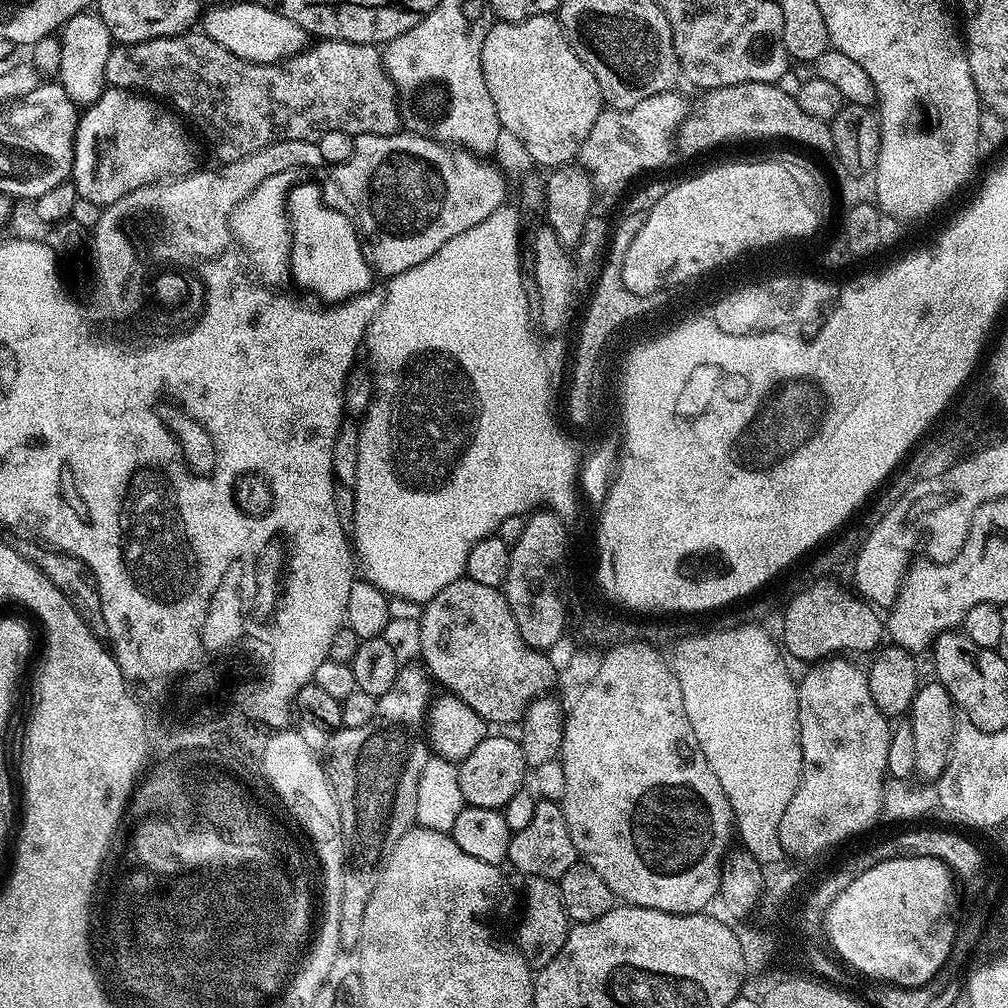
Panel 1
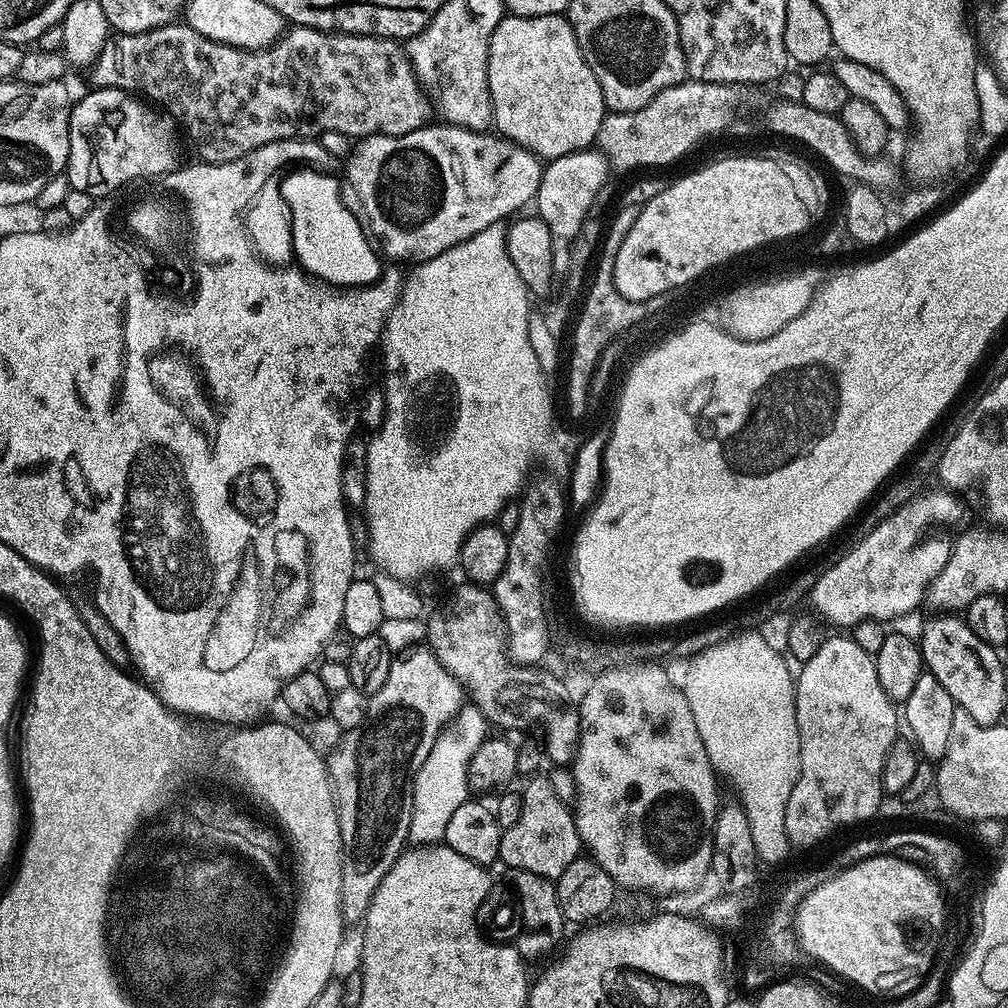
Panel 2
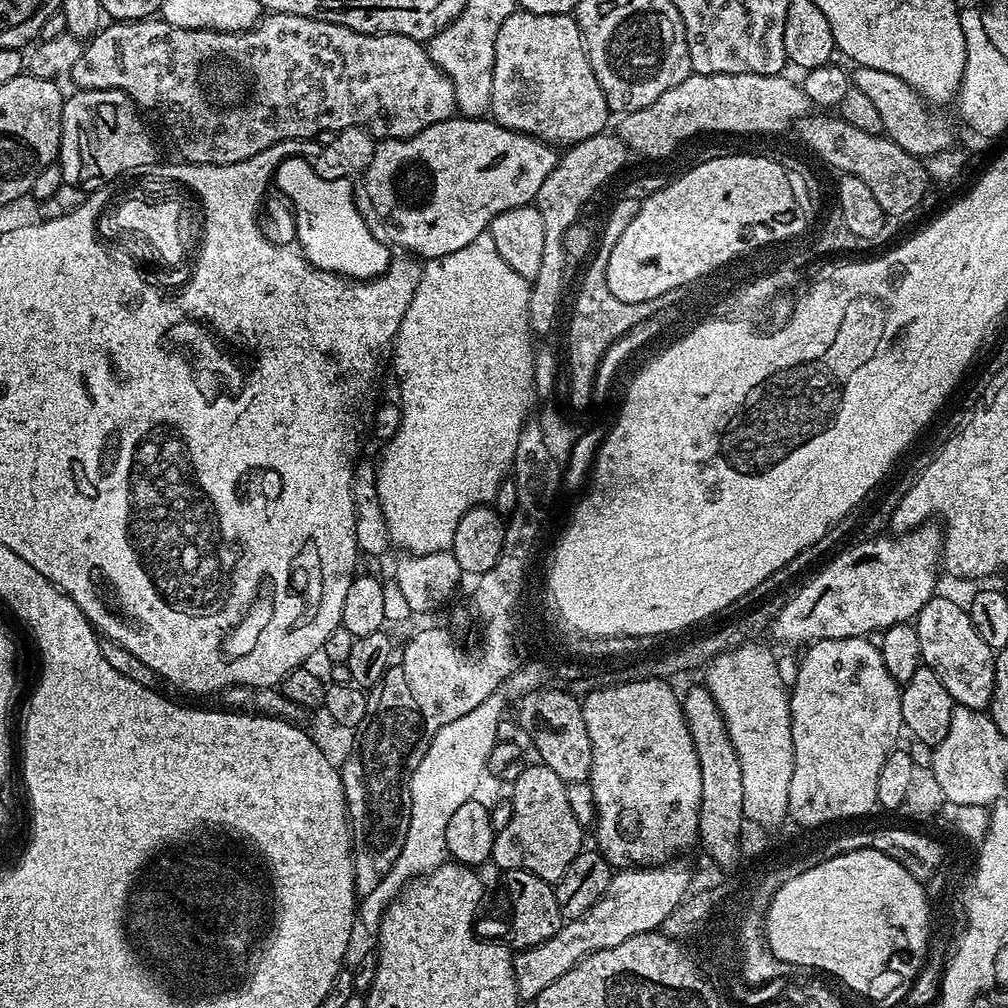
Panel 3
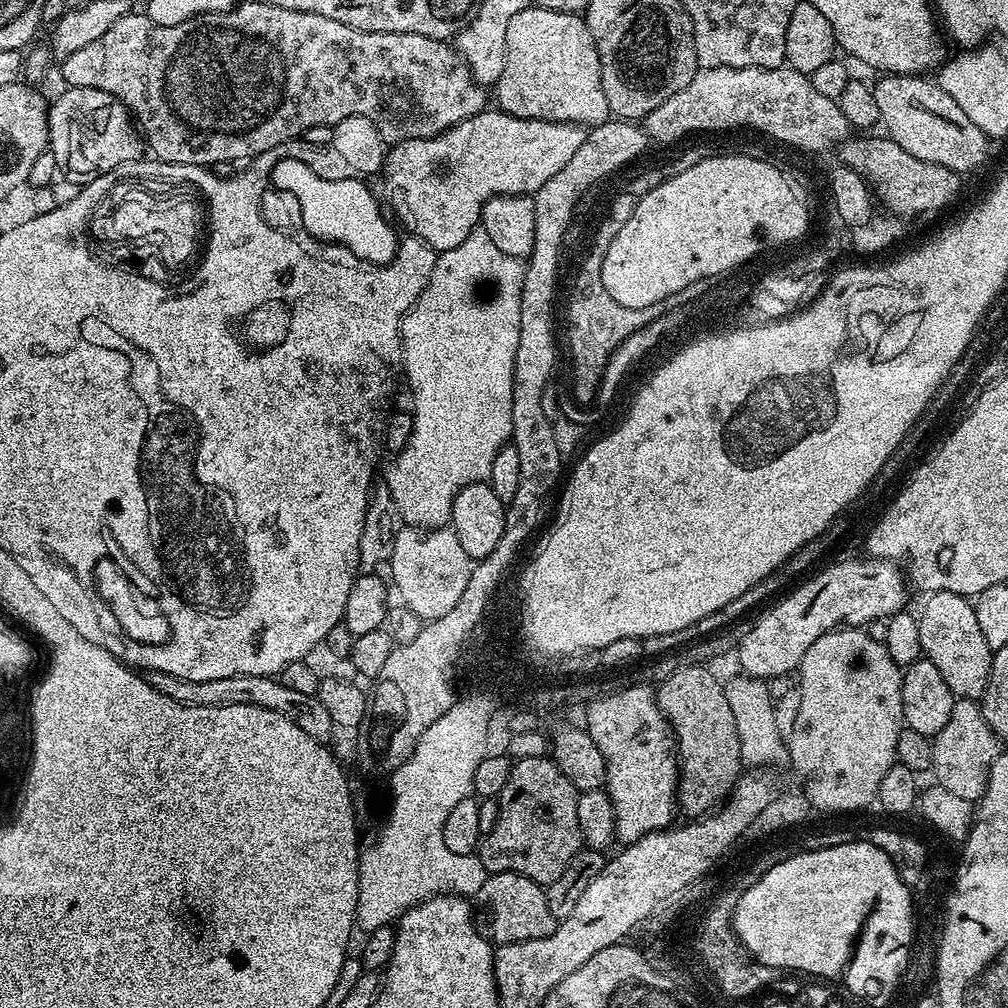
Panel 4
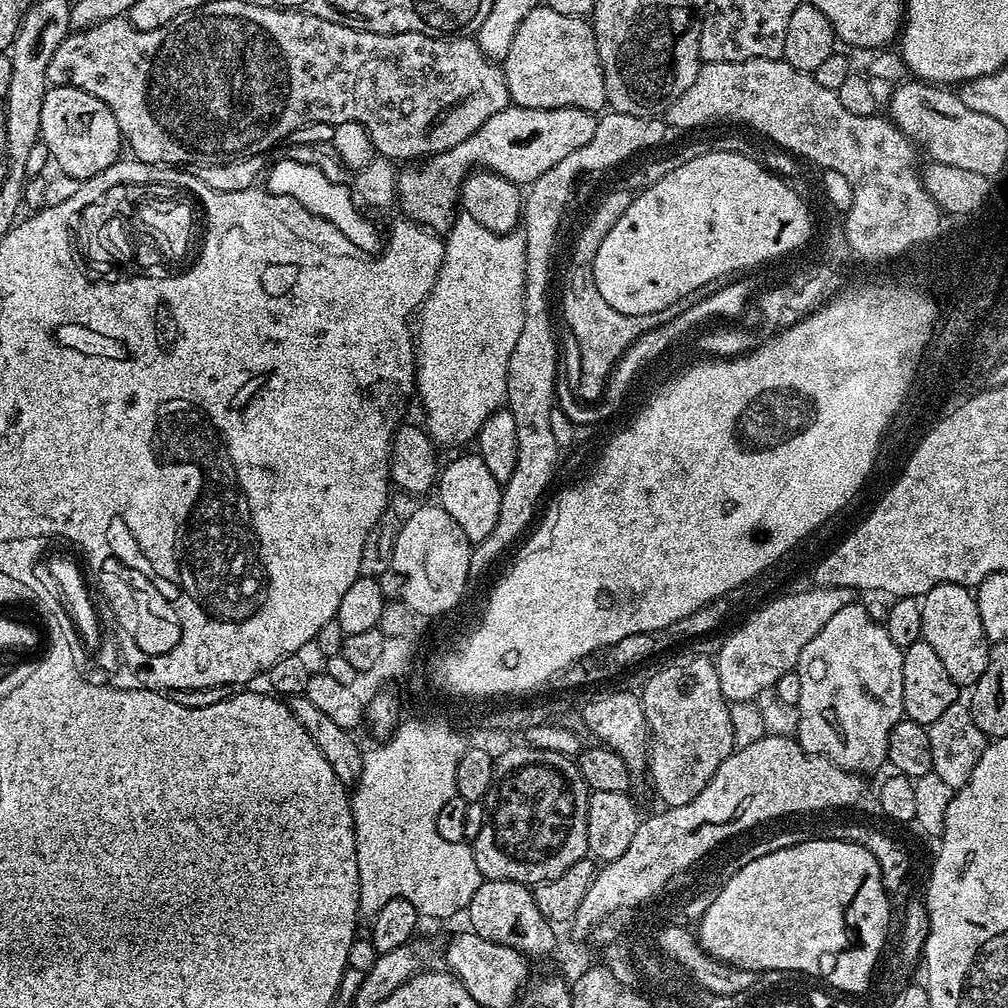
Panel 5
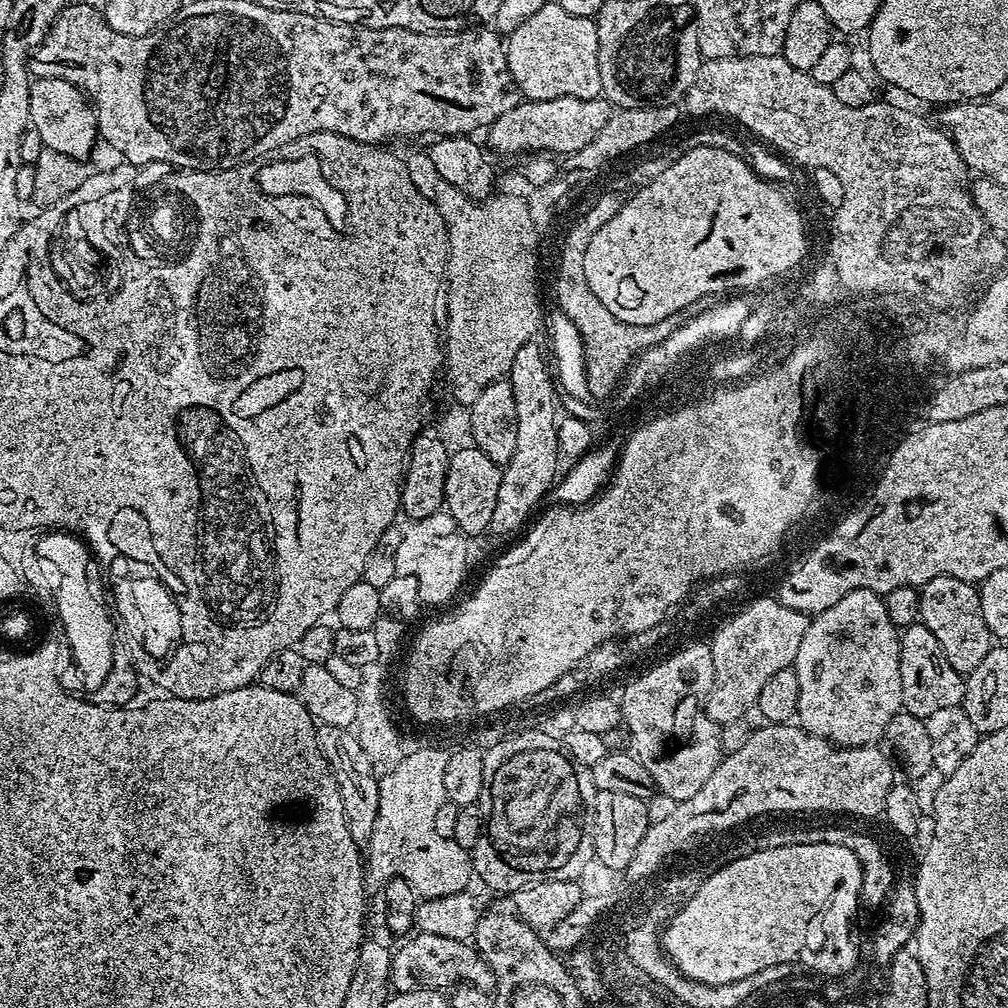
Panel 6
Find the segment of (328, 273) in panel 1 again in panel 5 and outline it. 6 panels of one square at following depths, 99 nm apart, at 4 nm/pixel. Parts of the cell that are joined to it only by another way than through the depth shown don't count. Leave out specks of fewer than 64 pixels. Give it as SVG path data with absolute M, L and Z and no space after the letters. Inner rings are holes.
M280 158L280 161L268 172L266 188L267 191L279 196L294 198L302 206L306 206L306 210L310 210L315 216L319 216L325 225L342 230L342 234L346 234L348 244L357 253L376 254L381 251L382 232L380 236L375 222L367 220L360 213L361 205L358 203L357 197L350 191L349 185L347 188L344 182L331 180L320 168L287 158Z

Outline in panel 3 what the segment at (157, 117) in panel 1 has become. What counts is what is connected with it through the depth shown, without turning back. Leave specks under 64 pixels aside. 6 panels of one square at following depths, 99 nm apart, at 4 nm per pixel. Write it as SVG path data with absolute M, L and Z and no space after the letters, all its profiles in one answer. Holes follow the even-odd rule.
M76 90L73 93L65 99L60 127L58 163L65 184L85 190L100 190L118 176L157 163L156 144L139 116L137 105L125 92Z

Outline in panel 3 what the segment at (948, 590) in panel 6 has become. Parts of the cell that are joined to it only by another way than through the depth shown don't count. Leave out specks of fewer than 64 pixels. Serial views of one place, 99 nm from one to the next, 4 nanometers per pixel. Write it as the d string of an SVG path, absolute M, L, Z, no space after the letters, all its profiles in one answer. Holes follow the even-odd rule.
M933 595L914 618L914 627L923 667L932 668L942 678L942 686L946 686L953 702L967 708L987 709L996 685L996 652L974 630L967 607L955 604L948 596Z

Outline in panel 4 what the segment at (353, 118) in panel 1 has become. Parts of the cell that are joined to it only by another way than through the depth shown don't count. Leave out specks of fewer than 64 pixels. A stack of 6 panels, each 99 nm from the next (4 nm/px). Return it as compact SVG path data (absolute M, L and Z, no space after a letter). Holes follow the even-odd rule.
M260 2L260 4L244 4L241 3L235 8L231 8L228 12L203 12L201 16L195 16L190 18L186 22L178 22L178 26L158 26L152 20L148 19L147 15L129 14L118 18L118 22L114 22L114 26L110 26L110 30L106 30L106 34L102 34L102 38L96 39L94 42L90 42L86 46L82 46L82 50L74 50L74 54L63 57L62 63L64 64L60 68L60 72L64 75L64 84L69 88L93 88L94 90L102 90L103 92L110 93L114 99L121 100L124 105L128 107L129 113L134 117L135 123L138 125L139 131L142 133L143 139L146 141L146 148L153 152L158 159L164 163L164 166L172 164L199 164L201 166L216 166L212 164L232 164L235 160L241 160L241 162L247 162L253 160L255 156L261 156L266 150L270 150L274 146L278 146L279 143L286 143L287 140L295 140L303 137L305 132L310 130L311 127L336 125L344 118L350 118L351 115L361 115L363 118L368 118L370 122L378 130L378 134L384 140L385 145L391 146L394 144L401 144L407 140L417 140L418 138L430 138L431 136L437 136L442 134L448 128L453 128L458 122L462 122L466 118L474 118L478 113L485 111L487 100L490 100L483 87L476 83L475 78L470 74L468 65L465 64L464 59L456 51L455 47L452 47L449 43L443 40L435 40L434 38L426 38L422 34L410 34L409 32L363 32L357 28L351 28L346 26L342 22L334 22L334 18L326 18L322 14L314 14L313 12L299 12L298 10L286 10L285 8L279 8L278 6L270 6L266 2Z

